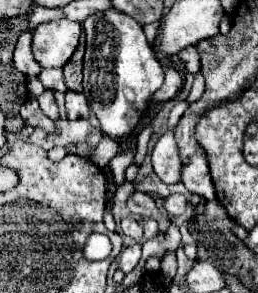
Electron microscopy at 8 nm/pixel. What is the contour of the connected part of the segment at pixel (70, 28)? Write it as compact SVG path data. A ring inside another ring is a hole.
M59 19L41 23L33 33L33 55L41 67L63 67L77 43L81 27L75 21Z

